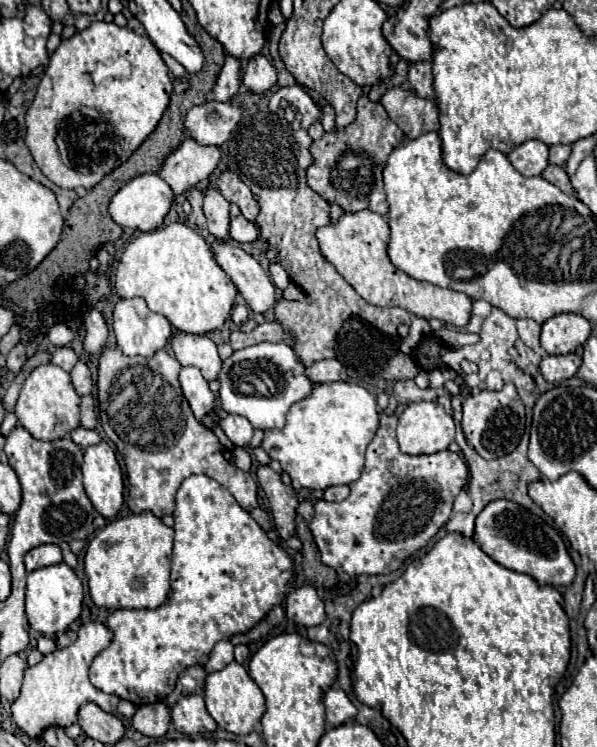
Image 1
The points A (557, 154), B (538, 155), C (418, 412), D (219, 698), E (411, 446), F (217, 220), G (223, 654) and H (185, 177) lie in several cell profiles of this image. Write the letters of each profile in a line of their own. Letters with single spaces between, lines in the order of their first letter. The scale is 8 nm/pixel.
A
B
C E
D
F
G
H

